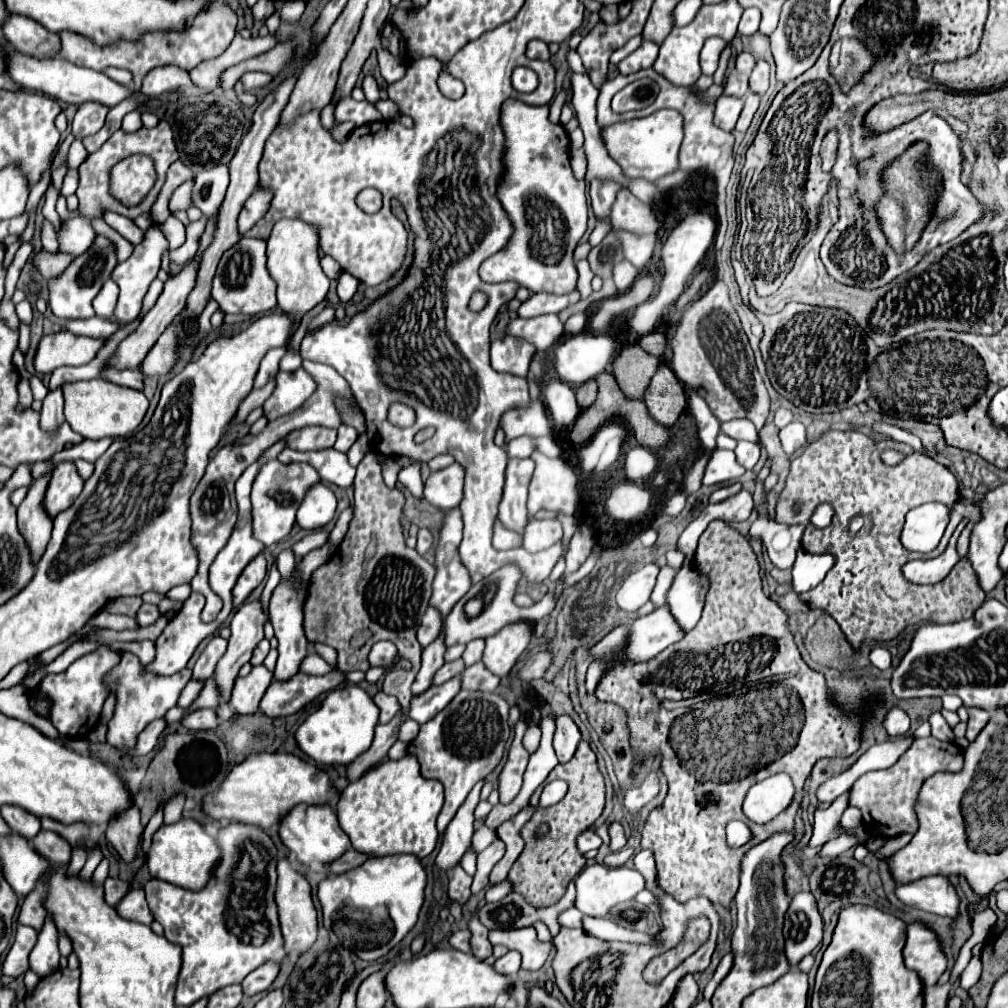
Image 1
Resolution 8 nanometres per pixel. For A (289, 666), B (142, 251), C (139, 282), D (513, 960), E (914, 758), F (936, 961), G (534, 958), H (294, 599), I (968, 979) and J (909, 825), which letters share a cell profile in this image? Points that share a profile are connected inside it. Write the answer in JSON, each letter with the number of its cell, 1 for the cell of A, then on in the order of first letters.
{"A":1,"B":2,"C":2,"D":3,"E":4,"F":5,"G":6,"H":1,"I":7,"J":4}

